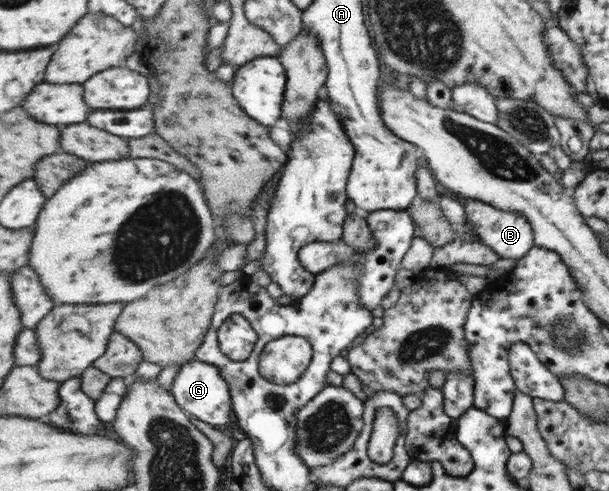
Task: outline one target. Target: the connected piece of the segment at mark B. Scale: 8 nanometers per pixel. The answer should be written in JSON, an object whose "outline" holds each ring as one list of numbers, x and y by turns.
{"outline":[[461,198,461,201,465,205,468,220,474,222,475,230,479,233,481,242,495,250,500,258,519,260,534,248,535,240,532,239,531,224,523,214,501,210,500,207,493,206,491,203,476,199]]}

